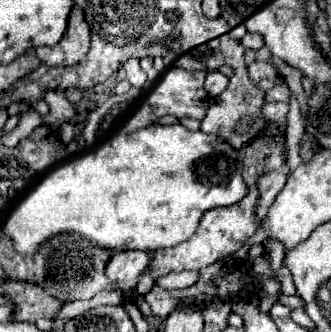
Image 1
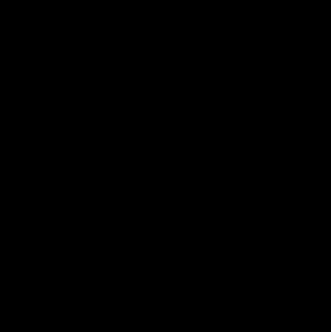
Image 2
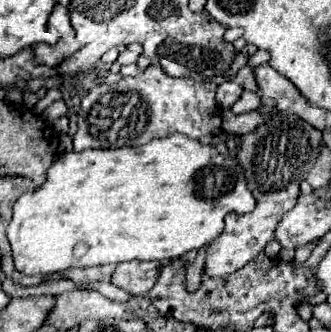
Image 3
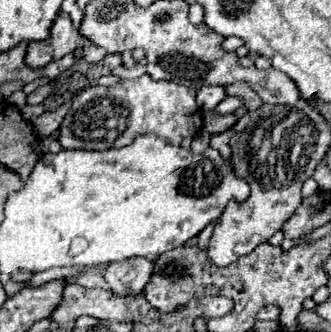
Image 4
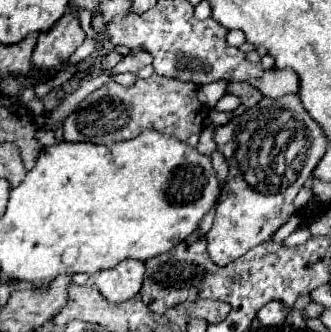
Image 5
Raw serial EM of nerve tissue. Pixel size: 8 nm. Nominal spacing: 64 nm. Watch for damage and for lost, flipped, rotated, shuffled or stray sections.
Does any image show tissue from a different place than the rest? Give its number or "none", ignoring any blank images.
none

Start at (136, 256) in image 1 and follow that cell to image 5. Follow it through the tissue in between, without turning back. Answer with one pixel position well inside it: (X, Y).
(121, 284)

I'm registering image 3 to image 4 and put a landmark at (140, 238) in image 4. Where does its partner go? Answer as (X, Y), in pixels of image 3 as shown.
(144, 241)

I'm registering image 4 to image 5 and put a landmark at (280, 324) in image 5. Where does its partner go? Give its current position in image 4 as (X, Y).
(286, 320)

